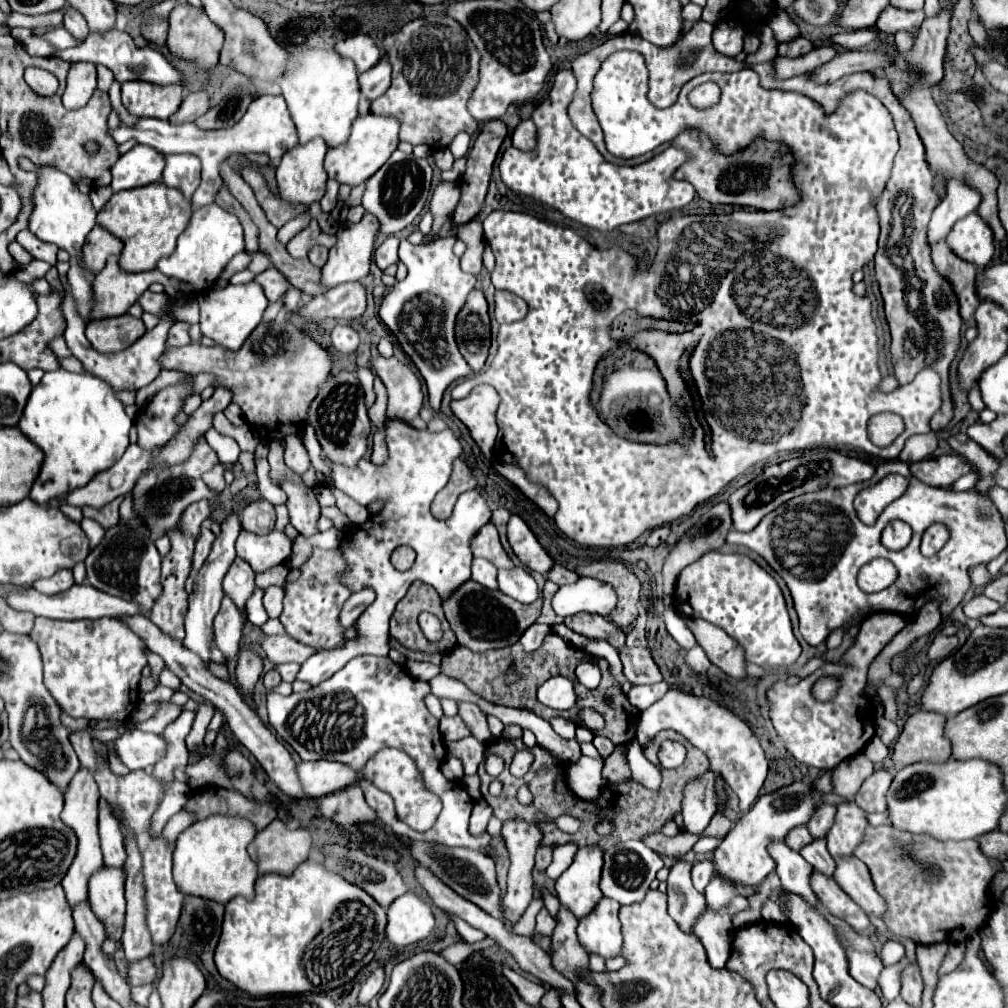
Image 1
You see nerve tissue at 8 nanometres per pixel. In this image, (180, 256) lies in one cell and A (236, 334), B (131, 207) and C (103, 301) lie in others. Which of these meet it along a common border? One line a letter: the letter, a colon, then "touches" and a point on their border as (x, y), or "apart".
A: touches (205, 290)
B: touches (176, 240)
C: touches (173, 278)

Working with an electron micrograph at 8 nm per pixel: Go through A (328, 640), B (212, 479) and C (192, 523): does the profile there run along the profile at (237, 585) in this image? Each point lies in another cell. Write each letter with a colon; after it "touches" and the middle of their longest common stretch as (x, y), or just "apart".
A: apart
B: apart
C: apart

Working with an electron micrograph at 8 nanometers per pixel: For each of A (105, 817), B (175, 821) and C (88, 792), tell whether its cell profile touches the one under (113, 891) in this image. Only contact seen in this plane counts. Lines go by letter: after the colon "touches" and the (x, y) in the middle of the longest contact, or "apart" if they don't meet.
A: touches (113, 867)
B: apart
C: touches (89, 879)

